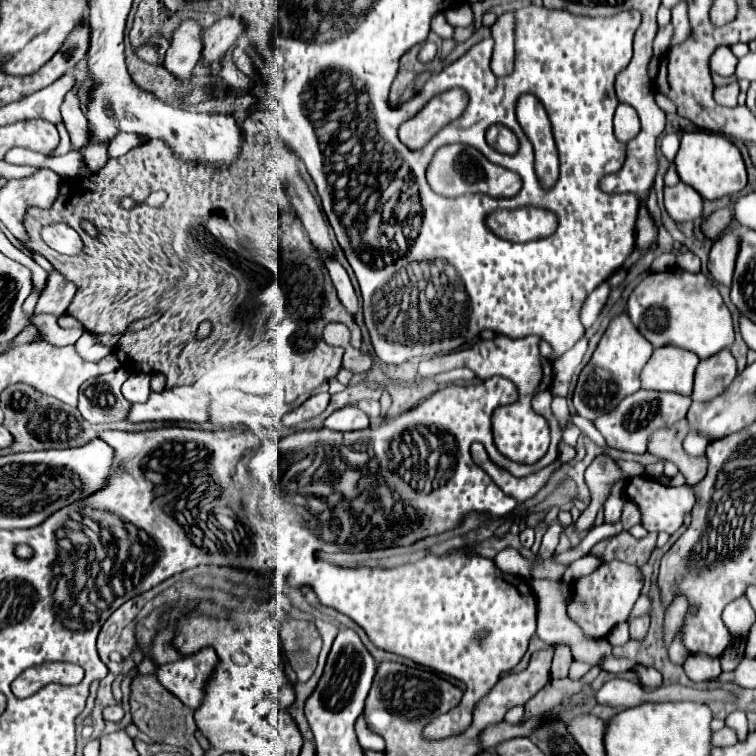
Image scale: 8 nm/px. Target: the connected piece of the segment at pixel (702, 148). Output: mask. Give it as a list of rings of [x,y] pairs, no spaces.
[[[692,131],[684,133],[680,139],[680,149],[674,159],[678,175],[684,183],[694,187],[704,199],[720,199],[730,197],[742,191],[748,183],[746,179],[746,165],[738,151],[738,147],[726,139],[724,135],[708,133],[708,131]]]

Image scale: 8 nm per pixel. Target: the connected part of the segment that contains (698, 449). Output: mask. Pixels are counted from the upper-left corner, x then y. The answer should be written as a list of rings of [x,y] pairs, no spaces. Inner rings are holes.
[[[688,433],[686,439],[684,439],[684,451],[692,457],[700,457],[704,455],[706,451],[706,445],[708,445],[708,439],[698,435],[698,433]]]

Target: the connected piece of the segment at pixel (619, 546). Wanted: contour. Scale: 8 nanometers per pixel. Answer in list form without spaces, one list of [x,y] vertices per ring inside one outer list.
[[[622,531],[620,535],[594,545],[590,553],[600,557],[604,563],[624,561],[642,567],[650,559],[654,547],[656,547],[656,533],[648,533],[644,539],[634,539],[628,531]]]

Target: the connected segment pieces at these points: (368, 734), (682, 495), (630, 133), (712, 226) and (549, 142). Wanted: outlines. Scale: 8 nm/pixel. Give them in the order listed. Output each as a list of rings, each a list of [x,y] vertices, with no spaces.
[[[360,717],[356,721],[356,735],[358,735],[358,741],[364,749],[372,749],[372,751],[384,751],[386,749],[386,743],[380,735],[372,733],[368,727],[366,727],[366,721],[364,717]]]
[[[632,477],[628,481],[626,493],[632,501],[636,501],[638,509],[642,511],[642,525],[648,531],[666,531],[670,535],[684,523],[684,515],[688,515],[696,503],[696,495],[694,495],[692,485],[684,483],[680,487],[668,487],[668,485],[662,485],[654,479],[648,479],[648,477]]]
[[[620,103],[614,115],[614,131],[622,143],[628,143],[638,133],[638,113],[630,105]]]
[[[726,205],[726,207],[714,211],[710,217],[706,217],[706,219],[702,221],[702,231],[706,233],[706,237],[714,239],[714,237],[718,237],[718,235],[730,225],[730,221],[732,221],[732,211],[730,211],[730,207]]]
[[[526,93],[516,101],[516,117],[524,133],[532,141],[535,171],[538,171],[540,183],[544,187],[552,187],[558,177],[558,153],[546,109],[534,95]]]

